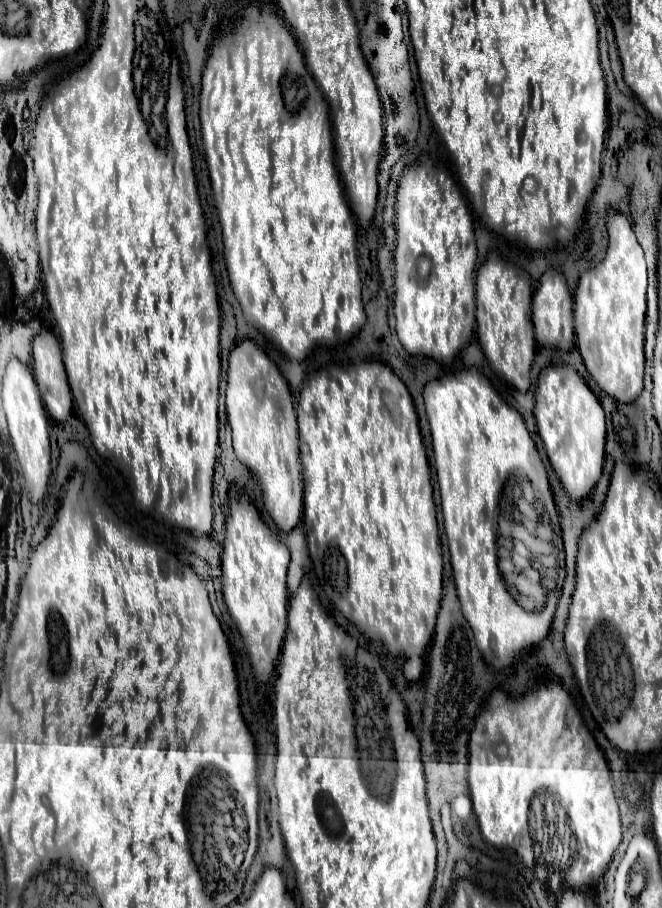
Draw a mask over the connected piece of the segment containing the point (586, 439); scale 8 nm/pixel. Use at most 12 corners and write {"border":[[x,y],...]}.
{"border":[[570,366],[538,380],[534,418],[572,502],[604,464],[606,418]]}

